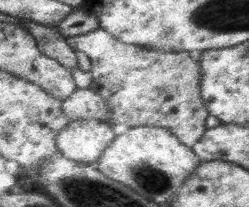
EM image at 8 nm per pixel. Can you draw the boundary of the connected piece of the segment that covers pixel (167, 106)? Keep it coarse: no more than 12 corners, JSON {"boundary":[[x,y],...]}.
{"boundary":[[66,37],[109,123],[205,133],[197,53]]}

